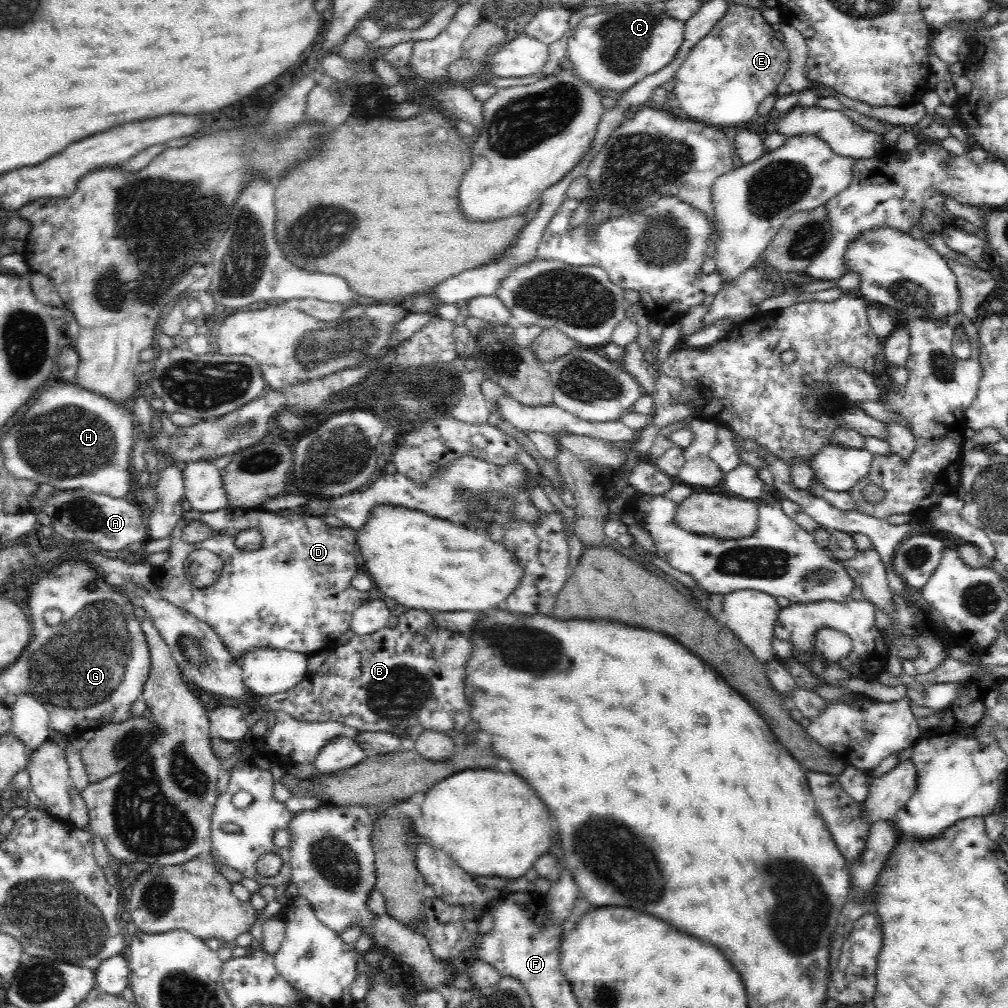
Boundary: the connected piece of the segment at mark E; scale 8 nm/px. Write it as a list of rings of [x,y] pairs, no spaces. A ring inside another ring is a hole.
[[[727,2],[726,12],[678,68],[673,93],[692,120],[734,126],[754,119],[762,100],[774,95],[789,67],[789,53],[758,7]]]

